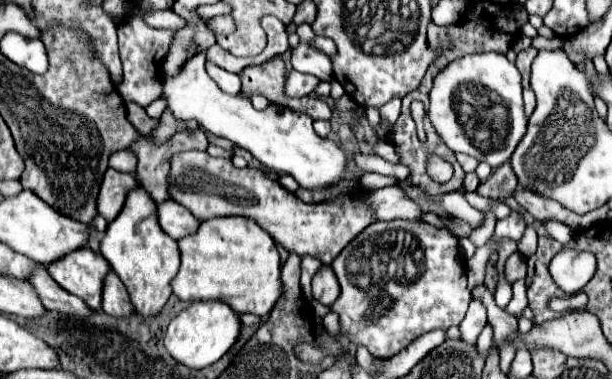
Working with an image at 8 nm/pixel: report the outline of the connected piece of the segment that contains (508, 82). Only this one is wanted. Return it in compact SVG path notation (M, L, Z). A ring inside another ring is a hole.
M475 53L461 59L451 61L443 67L433 79L433 87L429 91L429 111L427 117L437 131L439 139L453 153L467 153L477 161L489 163L493 169L509 161L517 143L527 131L527 117L523 113L523 97L521 97L521 75L515 63L507 61L505 55L499 53Z

